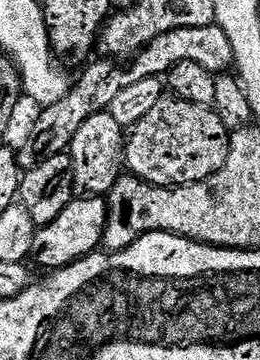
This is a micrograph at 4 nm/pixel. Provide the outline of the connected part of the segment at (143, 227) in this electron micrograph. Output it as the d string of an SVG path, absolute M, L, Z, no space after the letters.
M133 175L119 177L118 182L110 188L110 192L106 197L108 223L104 227L101 248L115 253L128 248L136 238L143 237L145 233L168 233L168 219L172 219L174 225L180 223L180 219L182 219L182 213L178 209L184 209L184 197L186 197L186 193L182 191L182 185L180 185L180 191L176 191L168 185L149 185L148 182Z

